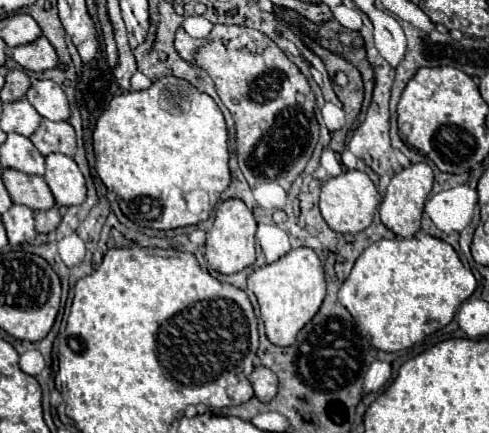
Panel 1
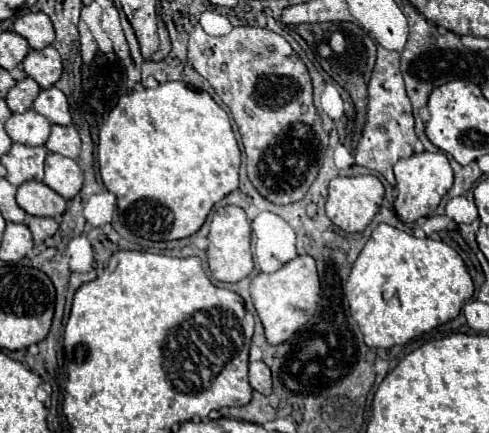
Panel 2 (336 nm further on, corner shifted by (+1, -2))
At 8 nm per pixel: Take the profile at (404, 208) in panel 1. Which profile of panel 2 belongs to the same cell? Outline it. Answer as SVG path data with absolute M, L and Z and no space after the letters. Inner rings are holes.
M422 152L410 158L402 158L394 164L394 174L396 174L396 190L398 190L394 208L400 220L406 224L414 224L424 216L430 216L454 184L454 172L444 152Z

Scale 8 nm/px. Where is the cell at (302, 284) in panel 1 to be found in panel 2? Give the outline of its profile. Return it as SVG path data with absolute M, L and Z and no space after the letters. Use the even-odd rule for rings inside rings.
M298 256L272 274L254 276L254 280L250 284L250 292L252 292L252 302L254 302L254 308L258 312L258 318L264 324L266 340L270 344L286 342L316 312L316 306L320 300L320 280L316 274L314 258Z

